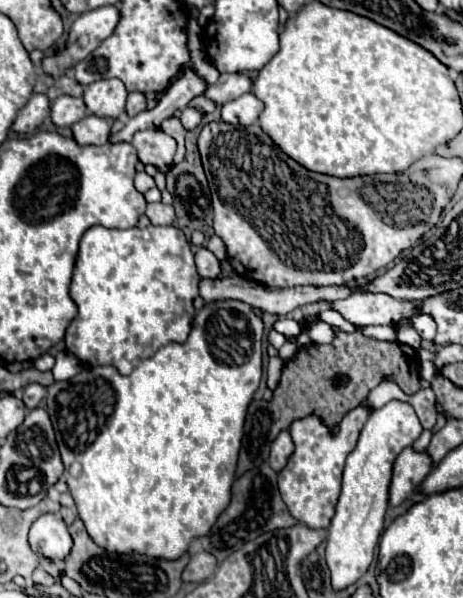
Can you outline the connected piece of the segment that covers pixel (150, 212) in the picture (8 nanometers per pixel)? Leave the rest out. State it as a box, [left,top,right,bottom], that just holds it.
[146,203,174,225]

